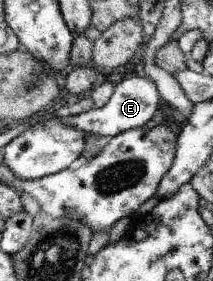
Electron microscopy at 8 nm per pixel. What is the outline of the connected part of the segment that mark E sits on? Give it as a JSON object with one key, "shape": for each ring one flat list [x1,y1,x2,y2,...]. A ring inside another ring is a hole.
{"shape":[[133,77,123,79,114,85,114,91,109,100,101,108,93,108,86,113,77,116,67,116,59,118,65,126,83,131,85,134,93,136,107,136,113,138,122,132,133,129,145,129,157,110,160,97,155,85,150,81,150,77]]}

